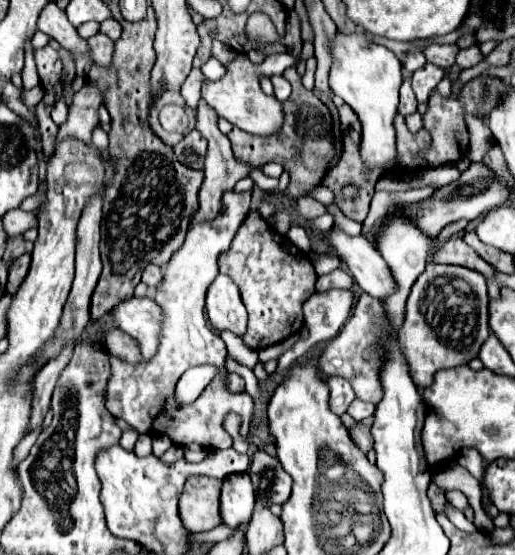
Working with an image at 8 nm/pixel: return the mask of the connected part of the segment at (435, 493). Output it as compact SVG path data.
M429 484L427 496L429 496L429 500L431 500L431 504L433 504L435 512L441 512L441 506L447 502L447 498L445 498L445 492L443 492L441 488L437 488L435 484Z

